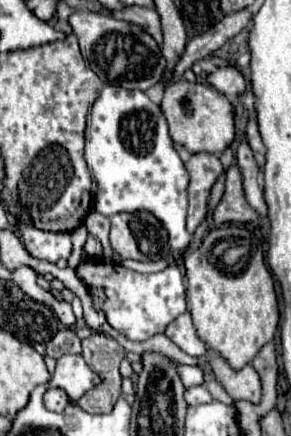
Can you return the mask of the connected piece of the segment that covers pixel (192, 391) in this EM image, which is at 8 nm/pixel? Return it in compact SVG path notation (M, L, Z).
M205 385L189 387L189 389L185 389L185 401L187 401L187 405L205 405L205 403L211 403L211 395L205 389Z

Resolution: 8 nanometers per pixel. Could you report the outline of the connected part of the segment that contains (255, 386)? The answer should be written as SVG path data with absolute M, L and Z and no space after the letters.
M221 357L211 359L211 367L215 371L217 381L223 385L223 389L231 395L233 401L249 401L259 403L261 401L261 379L253 365L245 365L239 373L235 373L227 361Z

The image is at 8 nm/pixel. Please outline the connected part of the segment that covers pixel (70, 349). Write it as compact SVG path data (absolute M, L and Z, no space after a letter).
M73 329L59 331L47 345L47 355L53 359L59 359L67 353L81 353L81 341Z

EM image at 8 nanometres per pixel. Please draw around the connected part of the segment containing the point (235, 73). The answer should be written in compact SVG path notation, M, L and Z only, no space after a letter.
M219 67L207 79L223 95L243 95L247 89L241 71L235 67Z

